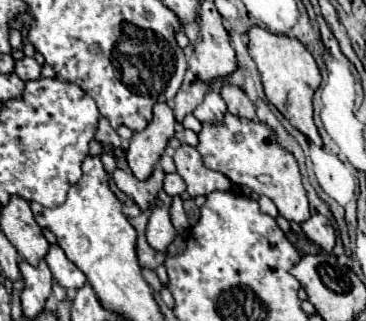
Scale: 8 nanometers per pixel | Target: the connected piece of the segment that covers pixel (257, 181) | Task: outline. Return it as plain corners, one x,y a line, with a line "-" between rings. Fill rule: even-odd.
227,113
221,125
203,123
197,151
201,153
203,163
209,169
227,175
233,183
249,187
257,195
267,195
269,199
273,199
273,203
279,209
279,215
287,221
303,223
305,219
309,219
311,211
301,183
297,161
289,151
279,147
273,131
261,121
249,121

